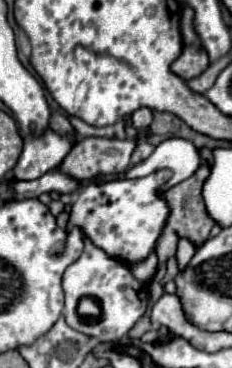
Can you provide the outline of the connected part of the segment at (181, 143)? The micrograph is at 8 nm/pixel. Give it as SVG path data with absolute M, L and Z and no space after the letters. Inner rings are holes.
M169 138L169 140L161 142L145 162L131 166L123 174L123 178L143 178L157 170L167 168L173 172L173 176L169 178L169 182L165 186L159 188L159 192L165 192L165 190L173 188L175 184L183 182L185 178L193 176L199 166L201 166L201 156L193 142L183 140L183 138Z

